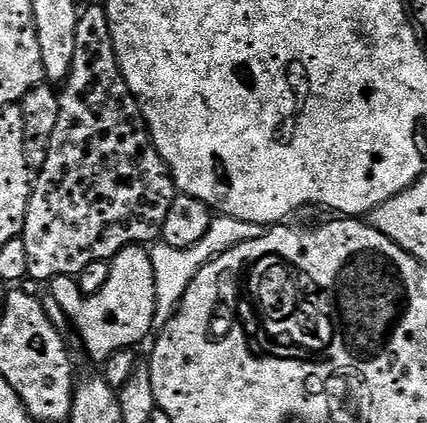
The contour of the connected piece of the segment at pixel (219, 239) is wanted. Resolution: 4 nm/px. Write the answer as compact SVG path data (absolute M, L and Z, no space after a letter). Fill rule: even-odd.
M217 216L213 220L210 231L194 247L189 249L179 249L170 247L163 243L156 243L151 246L152 266L154 267L154 285L156 287L156 314L154 315L153 330L159 331L170 323L170 319L176 315L180 308L180 300L186 295L194 275L212 260L213 257L220 256L225 249L231 249L233 244L241 245L246 243L252 237L260 236L261 226L245 221L235 221L233 217Z

